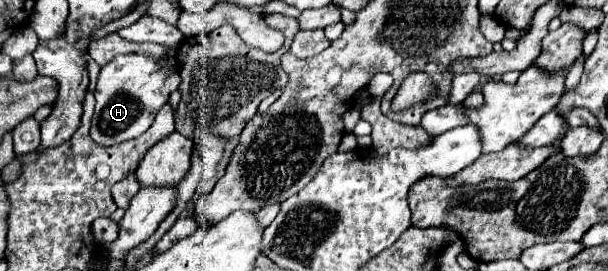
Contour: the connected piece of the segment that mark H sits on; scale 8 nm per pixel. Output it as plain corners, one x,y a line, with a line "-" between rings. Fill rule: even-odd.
121,54
101,68
95,88
95,114
91,122
91,138
101,146
115,146
137,138
149,130
157,112
169,100
169,94
179,88
177,72
161,72
157,62
143,54

